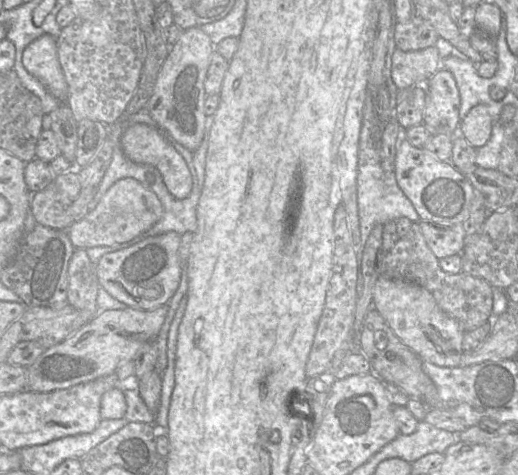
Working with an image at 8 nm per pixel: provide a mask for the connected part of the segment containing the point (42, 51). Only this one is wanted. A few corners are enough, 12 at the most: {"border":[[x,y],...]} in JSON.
{"border":[[43,35],[23,51],[25,69],[61,103],[68,86],[57,39]]}

